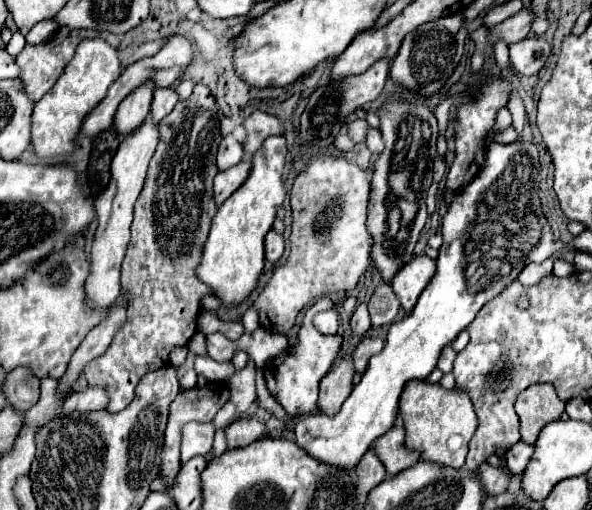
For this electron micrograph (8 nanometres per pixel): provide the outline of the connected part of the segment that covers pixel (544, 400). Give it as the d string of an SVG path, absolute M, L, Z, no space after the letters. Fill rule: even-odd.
M538 383L524 389L516 399L516 413L520 417L522 441L534 445L544 425L558 421L564 411L564 401L556 395L550 383Z

